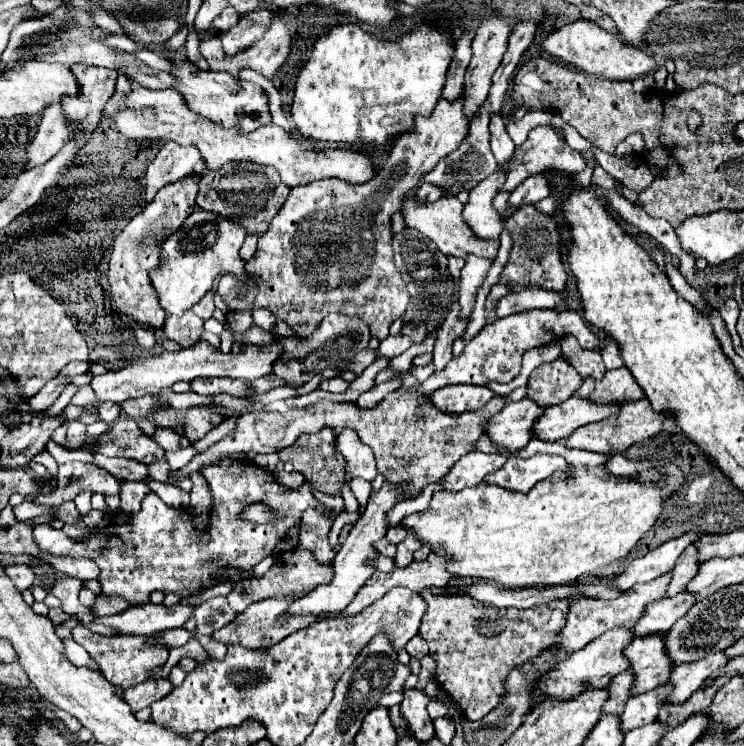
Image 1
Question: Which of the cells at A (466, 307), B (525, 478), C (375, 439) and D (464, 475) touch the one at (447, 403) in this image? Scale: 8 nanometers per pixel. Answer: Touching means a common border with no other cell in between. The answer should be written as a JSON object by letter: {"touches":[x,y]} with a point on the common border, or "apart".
{"A":"apart","B":"apart","C":{"touches":[465,411]},"D":"apart"}

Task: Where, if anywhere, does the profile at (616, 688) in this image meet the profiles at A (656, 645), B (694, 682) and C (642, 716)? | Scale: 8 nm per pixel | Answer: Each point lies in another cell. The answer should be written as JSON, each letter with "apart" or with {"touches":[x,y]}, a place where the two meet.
{"A":{"touches":[633,681]},"B":"apart","C":{"touches":[625,705]}}

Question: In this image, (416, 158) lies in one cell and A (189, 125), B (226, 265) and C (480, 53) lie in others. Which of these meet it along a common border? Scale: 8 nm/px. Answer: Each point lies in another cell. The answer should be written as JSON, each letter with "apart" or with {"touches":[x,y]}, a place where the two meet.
{"A":{"touches":[337,178]},"B":{"touches":[237,276]},"C":{"touches":[463,111]}}

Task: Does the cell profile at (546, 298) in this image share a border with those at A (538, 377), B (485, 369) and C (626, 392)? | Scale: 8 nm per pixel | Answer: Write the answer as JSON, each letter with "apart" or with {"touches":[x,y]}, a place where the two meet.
{"A":"apart","B":{"touches":[530,310]},"C":"apart"}

